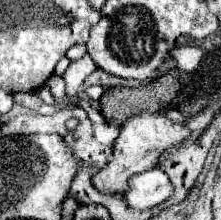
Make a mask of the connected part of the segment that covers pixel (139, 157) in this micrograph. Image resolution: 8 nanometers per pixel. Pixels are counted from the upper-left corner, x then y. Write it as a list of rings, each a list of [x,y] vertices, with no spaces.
[[[138,113],[138,115],[132,115],[120,129],[120,135],[118,135],[118,139],[114,143],[112,161],[108,161],[106,167],[102,167],[92,177],[92,185],[102,193],[122,193],[122,189],[126,187],[128,177],[132,177],[134,173],[142,173],[146,169],[152,169],[162,151],[176,145],[176,141],[184,141],[186,137],[190,137],[190,131],[184,125],[170,121],[162,113]]]

